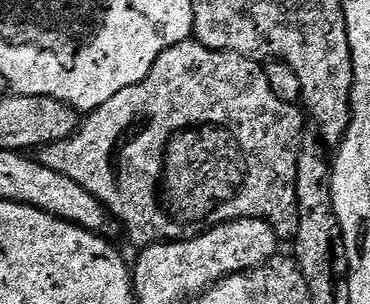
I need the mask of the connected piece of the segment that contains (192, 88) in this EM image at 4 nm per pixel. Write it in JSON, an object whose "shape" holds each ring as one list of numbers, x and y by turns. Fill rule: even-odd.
{"shape":[[194,38,181,41,177,45,173,45,169,49,165,49,161,53,161,57,157,57,157,61,153,65,153,69,149,69,149,73,137,85,129,85,129,89,121,89,121,93,117,93,117,97,113,97,109,101,105,101,105,105,101,105,96,111,90,112,80,122,75,130,75,134,70,139,63,139,59,143,51,143,47,147,38,148,37,158,42,167,48,167,54,171,65,173,65,177,70,177,72,181,77,181,77,185,81,185,81,189,85,189,89,193,93,193,93,197,97,197,97,201,101,201,101,205,107,210,108,216,112,220,115,219,123,226,123,231,127,234,127,239,131,243,136,243,136,248,142,249,152,247,154,243,173,243,177,239,196,239,199,235,204,235,209,229,213,229,222,223,232,223,238,219,260,219,265,221,265,225,269,225,273,229,273,233,281,241,294,240,297,229,299,228,299,202,297,201,297,153,299,152,300,142,305,134,303,128,303,119,305,123,305,115,302,110,294,103,286,103,281,101,281,97,276,97,273,89,269,86,269,77,265,77,263,72,264,64,262,62,250,59,249,57,241,57,237,53,229,53,228,51,218,51,217,49,209,49,205,45,201,45]]}

